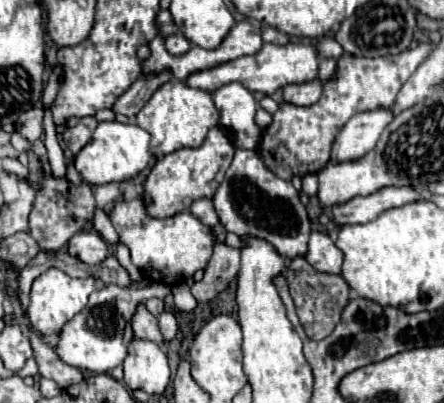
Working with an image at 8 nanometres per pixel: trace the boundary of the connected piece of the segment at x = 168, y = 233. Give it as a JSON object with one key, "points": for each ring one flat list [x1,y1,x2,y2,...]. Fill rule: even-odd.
{"points":[[142,195,134,201,116,201,114,209,110,211,110,221,120,235,120,241,128,245,132,253,132,263,148,281,160,281,164,285,176,285,186,281,198,269,207,266,214,247,212,229,204,225,198,217,182,211,176,213,172,219,152,219,146,211]]}

